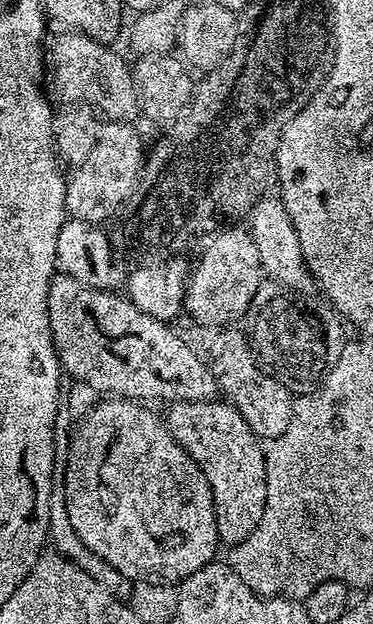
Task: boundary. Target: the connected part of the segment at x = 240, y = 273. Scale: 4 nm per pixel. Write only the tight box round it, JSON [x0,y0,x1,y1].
[186,228,265,328]

